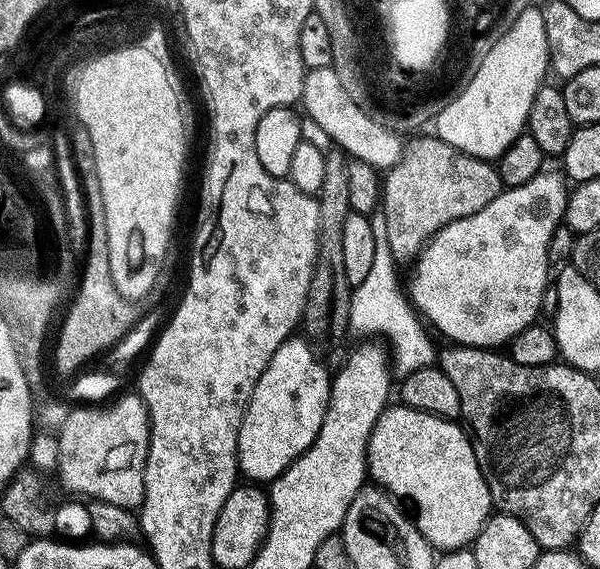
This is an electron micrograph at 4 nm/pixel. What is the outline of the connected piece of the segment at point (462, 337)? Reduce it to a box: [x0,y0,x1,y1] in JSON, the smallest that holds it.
[409,164,576,348]

